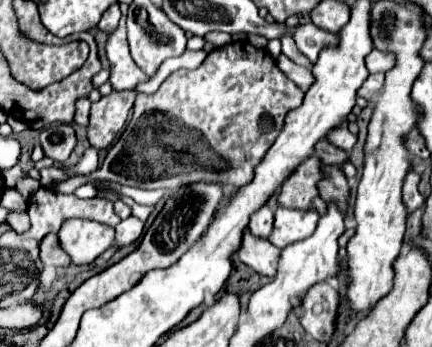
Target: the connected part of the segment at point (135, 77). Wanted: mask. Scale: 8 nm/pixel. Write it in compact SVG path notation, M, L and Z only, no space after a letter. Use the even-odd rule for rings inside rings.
M121 17L115 33L109 35L107 41L107 59L111 61L111 85L115 91L135 89L139 83L145 83L149 77L135 65L127 45L127 29L125 17Z

